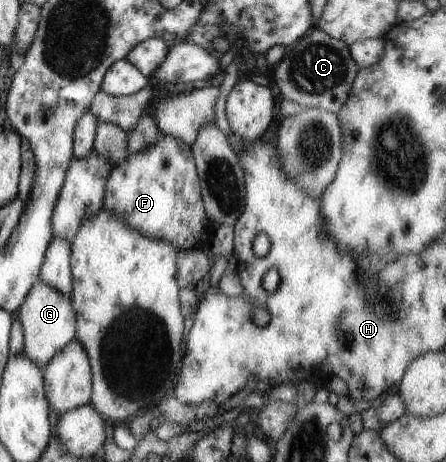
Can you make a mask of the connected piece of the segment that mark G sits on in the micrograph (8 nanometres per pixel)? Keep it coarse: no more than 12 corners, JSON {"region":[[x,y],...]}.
{"region":[[37,279],[18,310],[22,353],[43,368],[75,337],[70,297]]}

